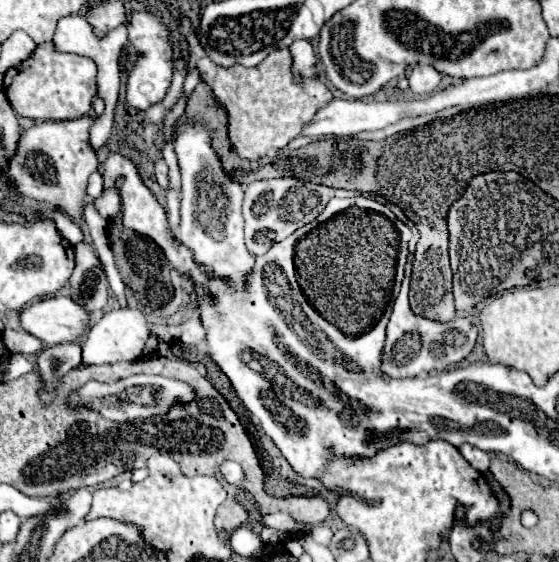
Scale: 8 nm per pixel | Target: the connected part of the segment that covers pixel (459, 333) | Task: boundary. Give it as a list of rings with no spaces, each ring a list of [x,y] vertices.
[[[401,294],[395,300],[387,324],[387,338],[385,338],[379,370],[389,378],[411,378],[421,372],[433,372],[433,370],[441,372],[447,366],[465,360],[471,354],[475,340],[477,340],[477,326],[469,318],[455,318],[445,324],[425,320],[409,312],[407,296]]]

